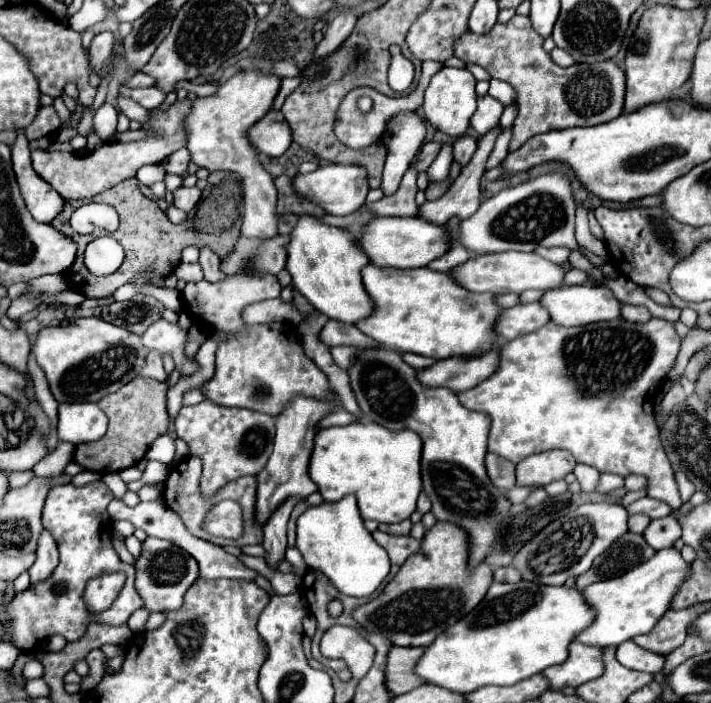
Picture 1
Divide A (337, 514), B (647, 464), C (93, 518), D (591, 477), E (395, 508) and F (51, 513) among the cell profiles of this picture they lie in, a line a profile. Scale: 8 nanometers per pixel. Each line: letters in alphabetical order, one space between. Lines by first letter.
A
B
C F
D
E

